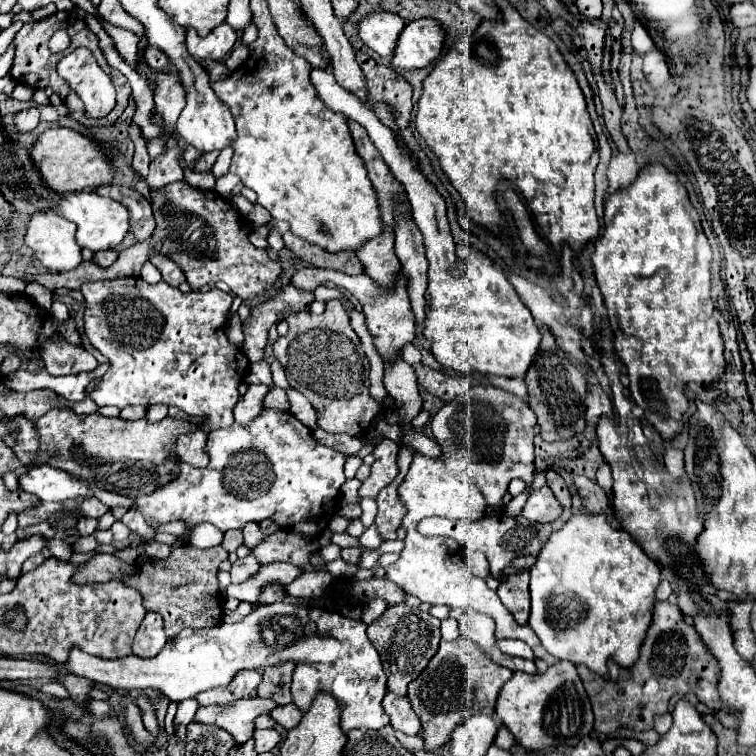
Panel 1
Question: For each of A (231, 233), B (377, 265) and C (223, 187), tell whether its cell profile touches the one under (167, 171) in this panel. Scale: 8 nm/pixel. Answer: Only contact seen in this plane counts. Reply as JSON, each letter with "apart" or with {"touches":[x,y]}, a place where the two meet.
{"A":{"touches":[167,184]},"B":"apart","C":"apart"}

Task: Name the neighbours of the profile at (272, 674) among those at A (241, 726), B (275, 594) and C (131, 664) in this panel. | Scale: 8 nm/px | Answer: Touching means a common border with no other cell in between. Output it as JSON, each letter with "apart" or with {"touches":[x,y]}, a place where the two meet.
{"A":{"touches":[266,698]},"B":"apart","C":{"touches":[277,664]}}

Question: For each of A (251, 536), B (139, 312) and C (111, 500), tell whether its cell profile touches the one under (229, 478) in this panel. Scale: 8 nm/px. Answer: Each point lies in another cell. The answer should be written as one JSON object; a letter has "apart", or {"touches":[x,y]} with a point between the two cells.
{"A":{"touches":[249,522]},"B":{"touches":[206,449]},"C":{"touches":[136,504]}}

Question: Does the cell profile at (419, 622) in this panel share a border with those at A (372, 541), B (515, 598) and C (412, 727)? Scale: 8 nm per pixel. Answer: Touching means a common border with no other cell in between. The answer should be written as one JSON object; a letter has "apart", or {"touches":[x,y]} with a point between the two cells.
{"A":"apart","B":"apart","C":{"touches":[397,694]}}

